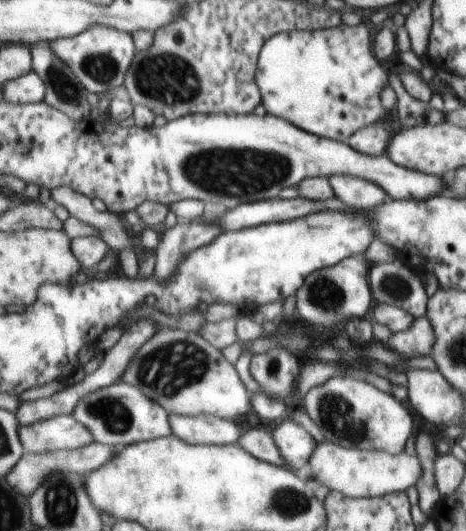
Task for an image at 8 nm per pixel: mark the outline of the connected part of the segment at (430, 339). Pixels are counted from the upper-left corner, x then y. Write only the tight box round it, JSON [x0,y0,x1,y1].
[385,316,435,360]

